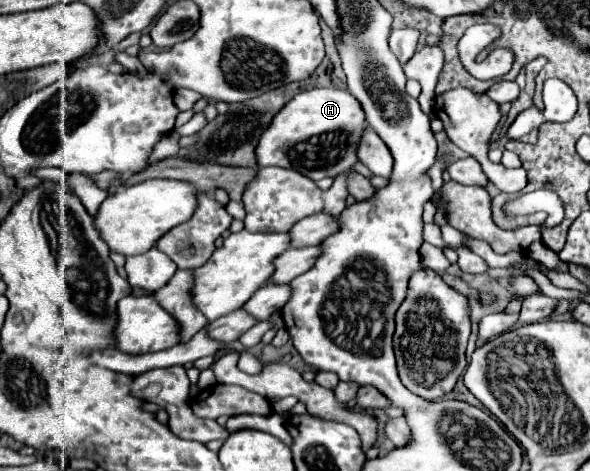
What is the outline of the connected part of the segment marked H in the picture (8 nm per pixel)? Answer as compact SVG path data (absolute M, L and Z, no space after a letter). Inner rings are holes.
M308 89L300 91L284 109L274 117L272 125L260 137L256 147L258 165L294 169L312 181L336 177L358 161L356 145L364 135L366 119L356 97L344 89Z

